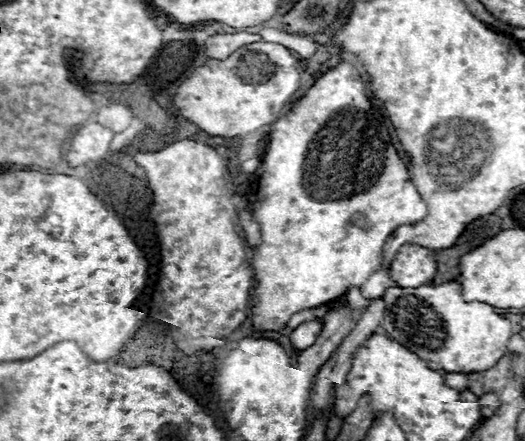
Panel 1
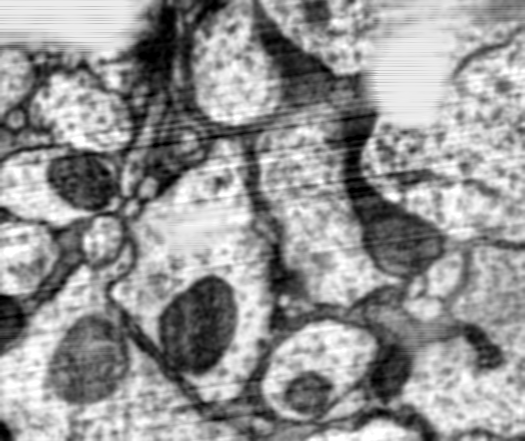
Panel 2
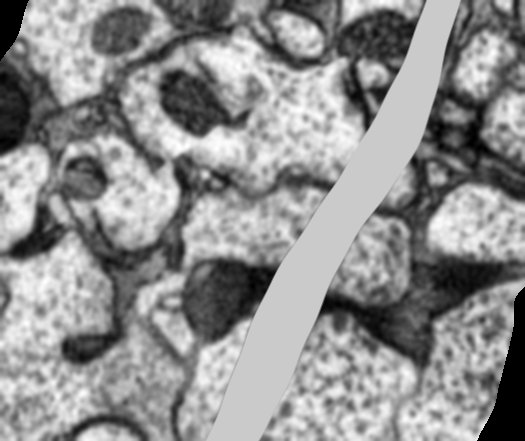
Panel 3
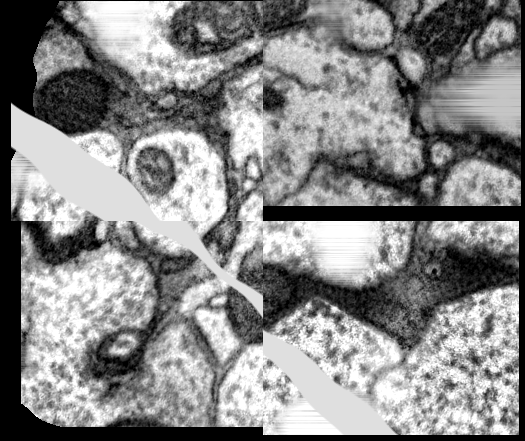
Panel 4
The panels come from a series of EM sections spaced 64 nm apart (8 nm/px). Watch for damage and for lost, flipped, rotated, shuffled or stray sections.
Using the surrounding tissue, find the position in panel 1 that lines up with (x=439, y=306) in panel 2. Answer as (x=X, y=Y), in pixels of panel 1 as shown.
(x=103, y=119)

